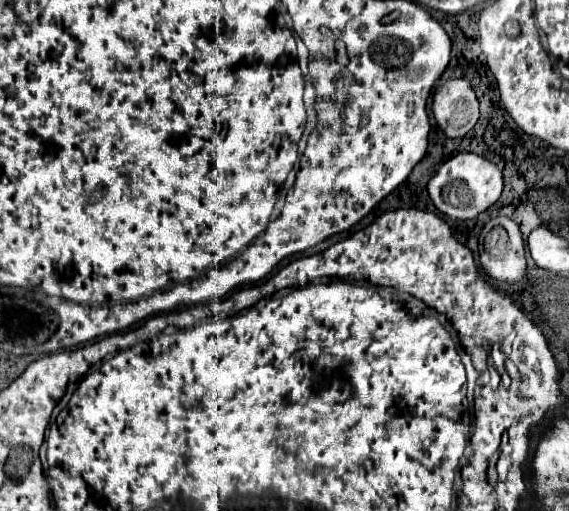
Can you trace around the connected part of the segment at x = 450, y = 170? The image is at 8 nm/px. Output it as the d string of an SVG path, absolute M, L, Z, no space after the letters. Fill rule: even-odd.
M457 153L451 159L447 159L441 169L433 175L433 179L427 185L429 197L435 203L435 207L453 219L473 219L487 207L491 207L501 191L503 191L503 177L495 163L487 161L485 157L479 157L477 153Z

